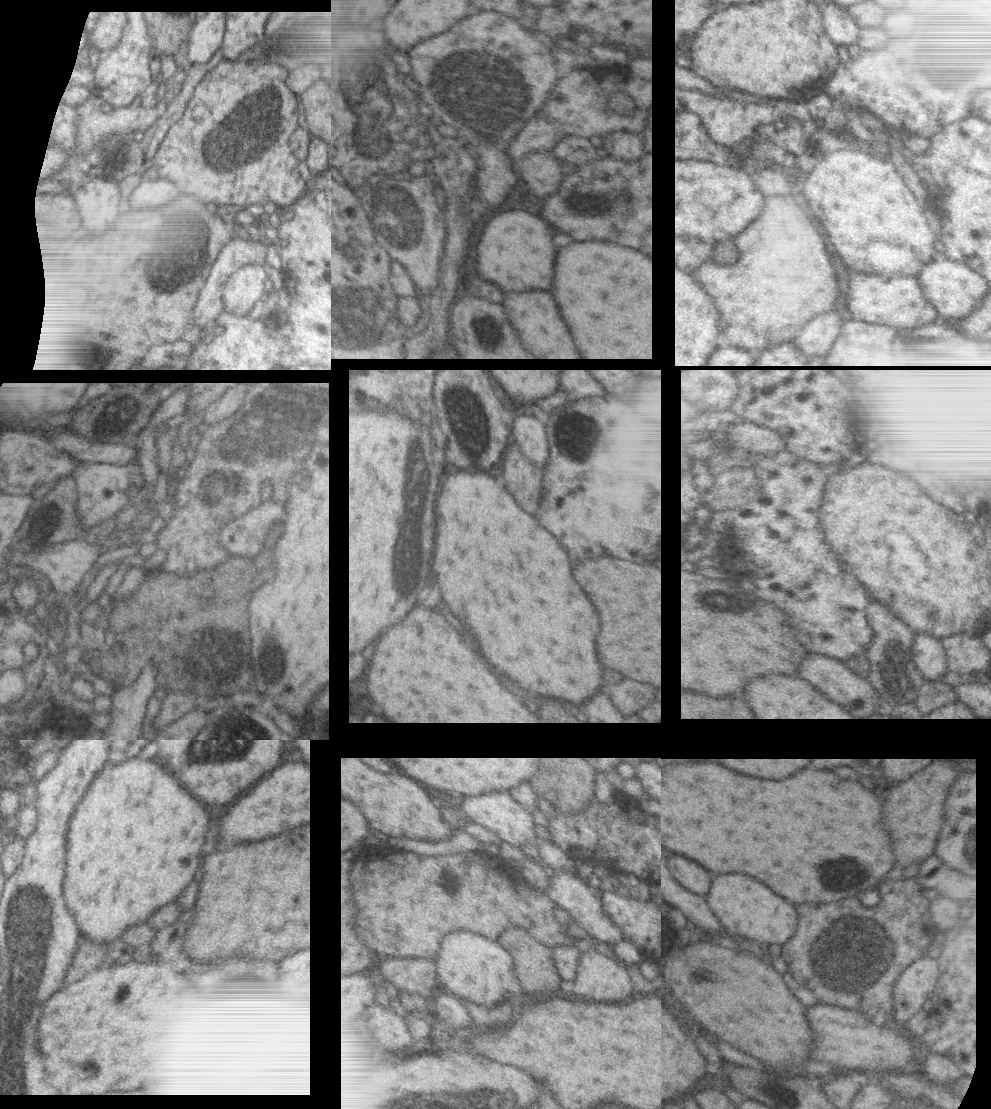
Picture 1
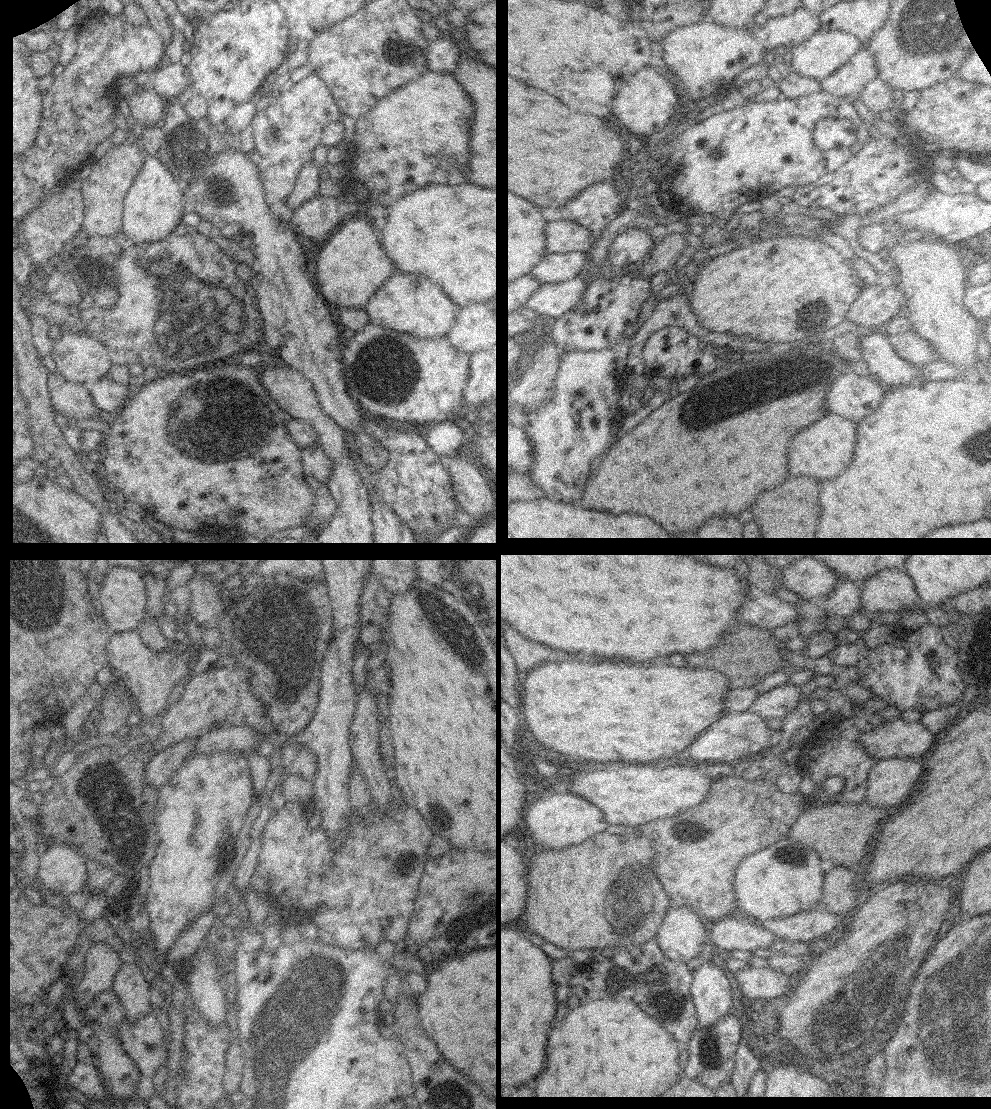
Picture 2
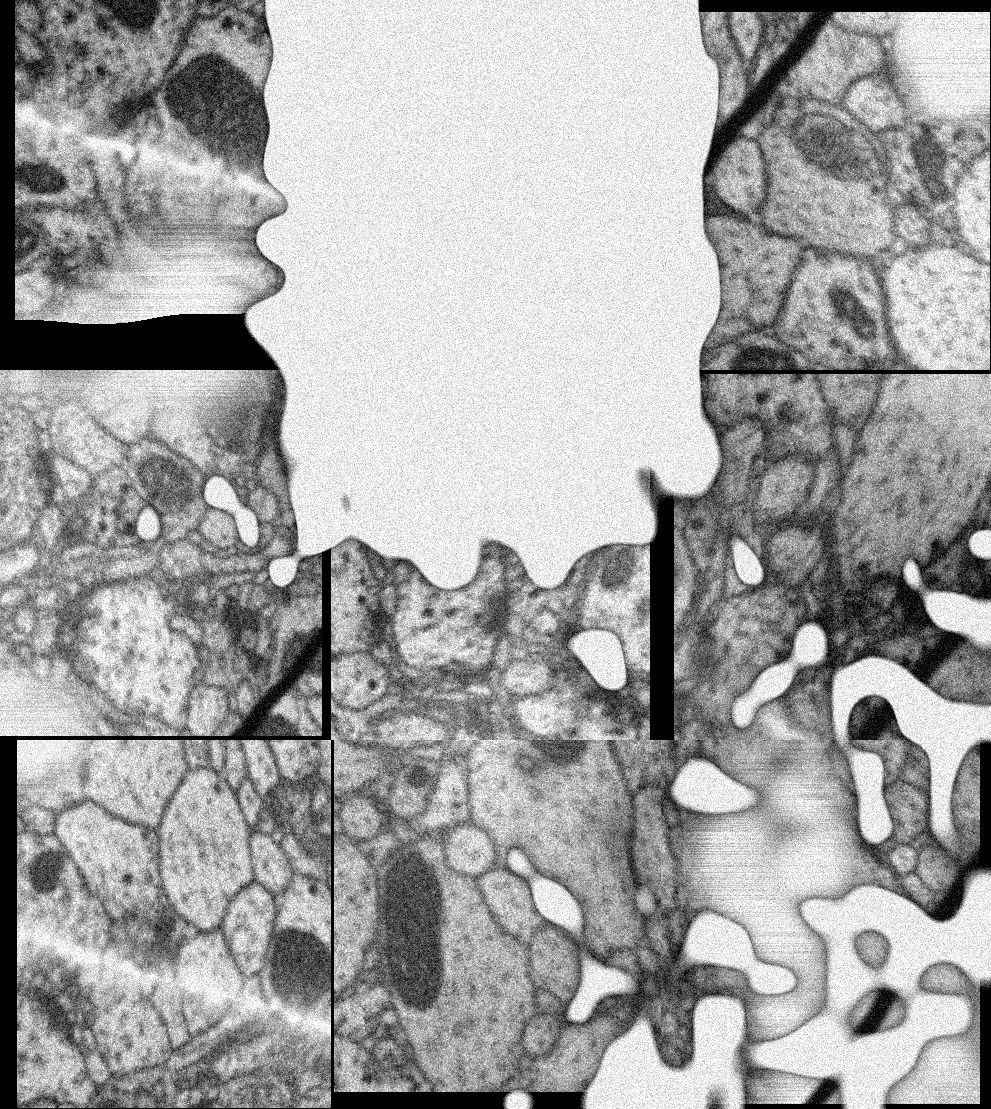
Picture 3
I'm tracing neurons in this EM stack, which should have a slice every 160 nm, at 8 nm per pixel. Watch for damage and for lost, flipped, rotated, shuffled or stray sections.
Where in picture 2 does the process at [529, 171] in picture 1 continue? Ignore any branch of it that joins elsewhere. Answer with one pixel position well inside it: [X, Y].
[315, 218]

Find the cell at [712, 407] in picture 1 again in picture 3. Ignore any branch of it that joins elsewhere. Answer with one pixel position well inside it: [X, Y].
[235, 770]

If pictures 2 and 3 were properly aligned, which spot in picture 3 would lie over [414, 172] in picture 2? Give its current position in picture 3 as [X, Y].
[152, 895]

